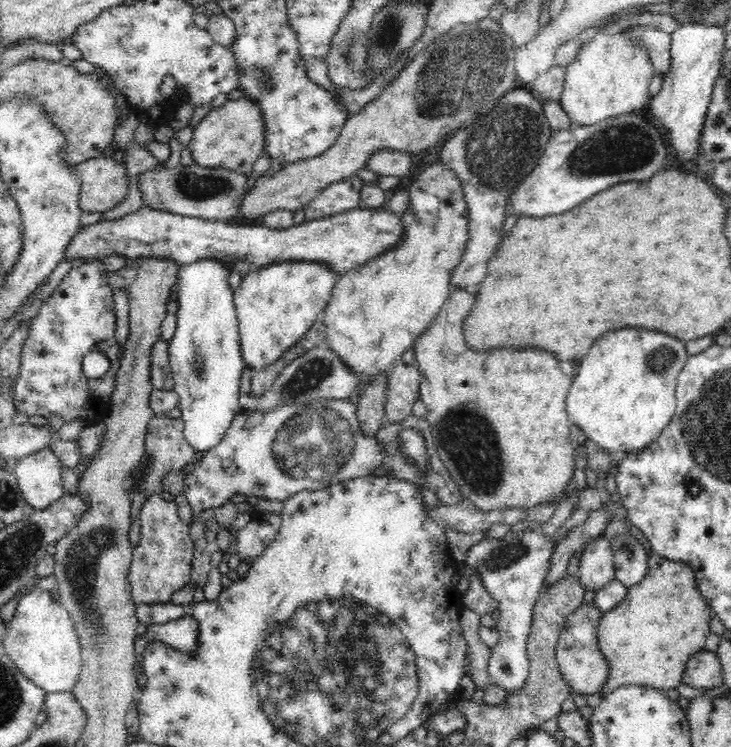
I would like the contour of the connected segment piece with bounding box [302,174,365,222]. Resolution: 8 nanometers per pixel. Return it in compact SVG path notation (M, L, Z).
M357 174L328 186L314 197L312 202L302 208L306 214L306 222L359 208L360 192L363 186L365 183Z

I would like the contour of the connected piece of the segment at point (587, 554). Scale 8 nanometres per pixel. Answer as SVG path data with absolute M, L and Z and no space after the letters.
M608 536L588 542L579 562L576 576L585 590L600 590L615 579L615 564Z

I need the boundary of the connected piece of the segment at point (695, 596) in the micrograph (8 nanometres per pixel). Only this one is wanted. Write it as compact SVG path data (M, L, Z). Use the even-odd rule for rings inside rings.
M649 550L648 574L634 586L629 587L624 600L612 610L603 613L597 628L599 649L606 663L610 664L610 676L604 686L602 696L614 693L625 685L650 687L662 692L678 689L688 660L694 653L705 648L709 627L709 606L698 590L694 571L689 564L668 560Z

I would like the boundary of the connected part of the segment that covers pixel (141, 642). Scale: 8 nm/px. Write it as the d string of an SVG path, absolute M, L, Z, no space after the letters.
M182 616L178 620L164 624L148 623L144 636L134 638L137 654L142 654L150 641L164 642L184 654L193 655L197 651L199 624L191 616Z

